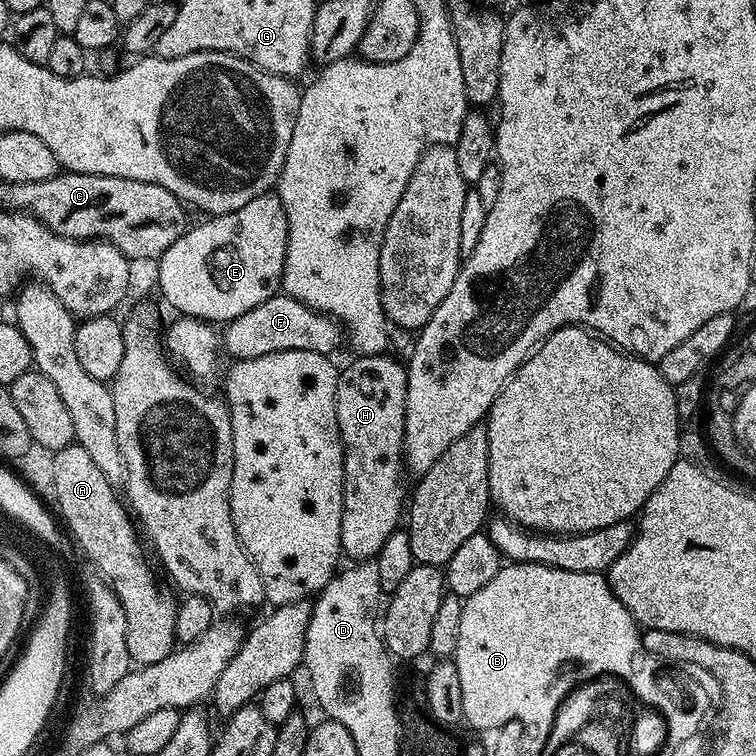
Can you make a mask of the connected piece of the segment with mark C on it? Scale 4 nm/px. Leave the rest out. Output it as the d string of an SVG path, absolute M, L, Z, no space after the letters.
M64 170L57 175L51 176L49 180L43 180L42 182L8 184L5 189L4 200L8 203L5 205L7 205L9 209L19 210L29 216L32 216L35 220L40 220L44 223L54 234L65 236L71 240L90 240L93 238L107 240L108 243L113 244L123 256L128 257L129 261L132 262L137 262L136 260L144 260L147 256L158 258L178 237L181 236L181 234L184 233L184 231L186 231L190 224L190 219L188 220L187 214L184 213L184 211L186 211L185 205L174 194L170 194L170 190L166 190L157 184L147 184L146 182L127 180L126 178L118 178L117 176L99 176L98 174L86 174L85 172L69 172Z

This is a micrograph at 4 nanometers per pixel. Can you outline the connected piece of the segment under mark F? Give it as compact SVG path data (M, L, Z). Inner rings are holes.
M287 294L266 298L266 302L254 306L254 310L246 310L246 314L227 321L223 328L222 348L227 355L228 352L232 355L233 361L262 358L266 354L286 350L310 350L331 355L344 342L343 327L335 317L316 312Z

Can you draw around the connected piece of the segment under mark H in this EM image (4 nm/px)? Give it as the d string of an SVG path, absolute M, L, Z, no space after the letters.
M391 355L360 356L348 369L339 373L340 381L336 387L336 417L338 418L338 430L340 431L340 445L344 448L344 497L342 498L342 522L340 523L340 546L345 557L353 556L356 562L368 562L376 555L376 551L390 538L390 534L397 531L402 513L406 508L406 488L404 492L404 476L406 465L404 463L404 407L406 406L406 390L408 389L408 374L405 365L399 359Z

